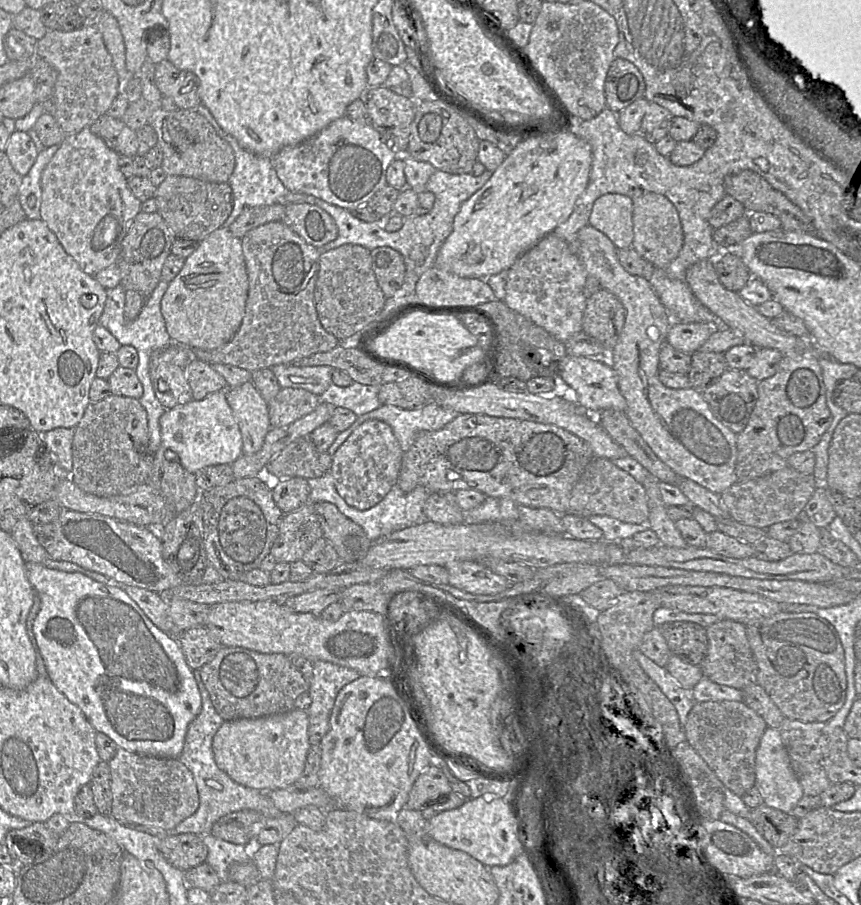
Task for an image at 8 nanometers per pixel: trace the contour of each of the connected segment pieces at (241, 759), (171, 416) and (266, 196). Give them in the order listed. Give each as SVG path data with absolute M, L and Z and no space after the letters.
M293 708L291 711L258 718L225 721L212 741L214 760L236 783L260 791L272 791L294 785L305 767L310 748L308 738L309 717L305 710Z
M226 392L209 394L202 400L191 400L182 406L166 409L159 419L161 446L174 451L181 465L190 473L207 466L232 464L243 454L238 423L227 402Z
M200 104L196 108L197 112L201 114L212 125L216 133L232 147L235 156L235 168L229 178L229 185L233 191L233 209L223 224L223 228L229 228L230 225L245 211L251 208L258 208L282 202L281 200L288 193L283 183L278 178L276 171L271 163L271 158L259 156L243 149L237 140L227 134L217 123L211 112L206 106Z

